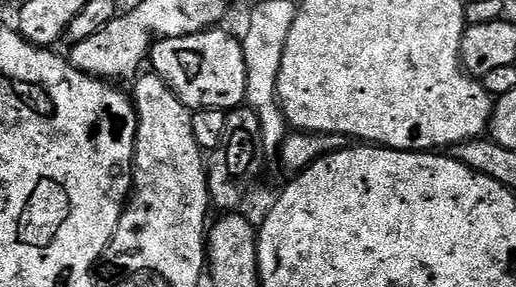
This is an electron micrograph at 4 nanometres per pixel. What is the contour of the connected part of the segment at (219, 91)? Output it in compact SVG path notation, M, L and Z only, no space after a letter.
M223 27L205 29L184 37L159 39L152 44L149 65L156 77L166 81L169 88L192 111L197 109L240 108L247 100L245 55L238 36L230 37Z

